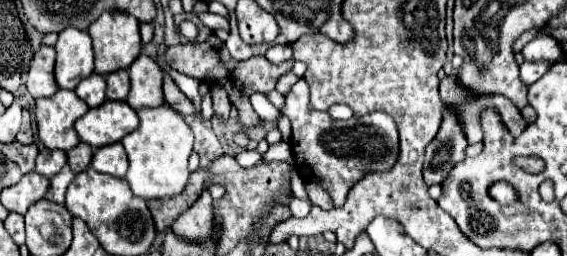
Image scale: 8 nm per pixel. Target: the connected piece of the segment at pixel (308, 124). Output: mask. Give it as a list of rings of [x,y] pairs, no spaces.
[[[300,78],[290,92],[286,94],[286,104],[282,114],[292,122],[292,150],[296,148],[294,160],[296,170],[302,174],[304,180],[316,182],[328,190],[334,200],[334,206],[342,206],[346,200],[348,190],[364,178],[364,174],[372,170],[388,170],[396,164],[398,158],[398,132],[392,116],[384,112],[372,112],[362,118],[352,116],[346,122],[336,122],[334,134],[334,120],[328,112],[318,112],[310,106],[308,98],[308,84]]]

